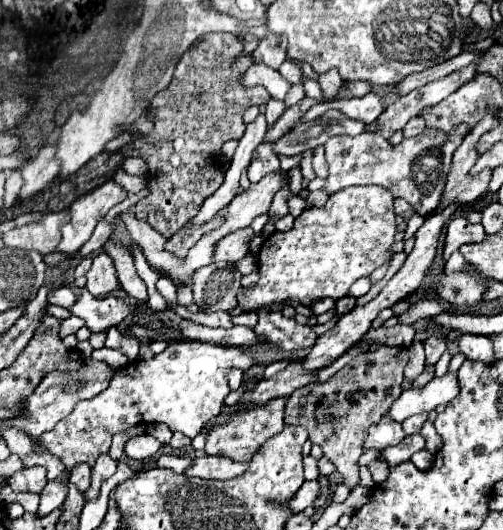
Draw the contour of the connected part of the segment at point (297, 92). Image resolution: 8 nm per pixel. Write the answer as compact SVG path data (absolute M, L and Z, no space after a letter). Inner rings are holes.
M299 82L299 84L295 84L289 92L287 92L287 98L283 100L285 102L285 106L293 106L293 104L297 104L299 100L303 100L305 98L305 92L303 92L303 84Z

